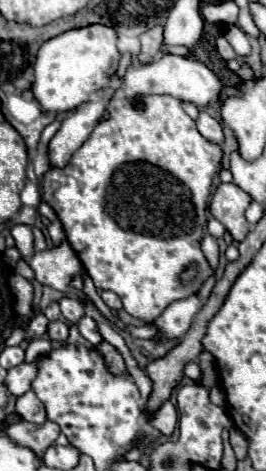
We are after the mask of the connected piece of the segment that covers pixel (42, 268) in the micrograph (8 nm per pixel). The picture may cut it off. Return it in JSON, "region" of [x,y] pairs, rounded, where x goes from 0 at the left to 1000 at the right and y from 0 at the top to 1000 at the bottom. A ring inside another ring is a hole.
{"region":[[[252,507],[192,529],[132,537],[109,550],[109,563],[132,575],[132,592],[154,605],[199,609],[214,618],[267,618],[259,597],[267,588],[297,584],[305,571],[305,554],[289,550]]]}

